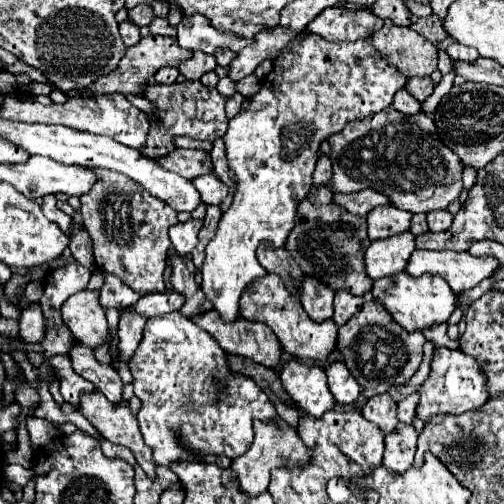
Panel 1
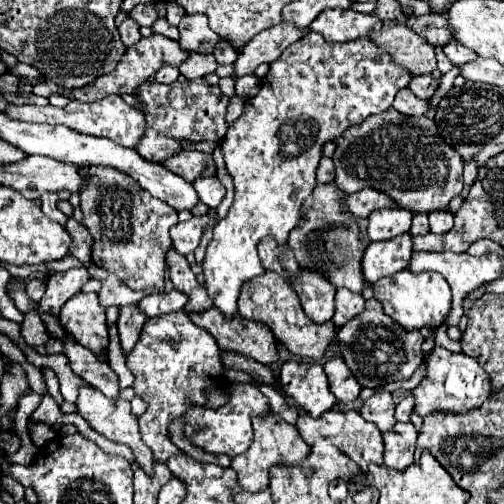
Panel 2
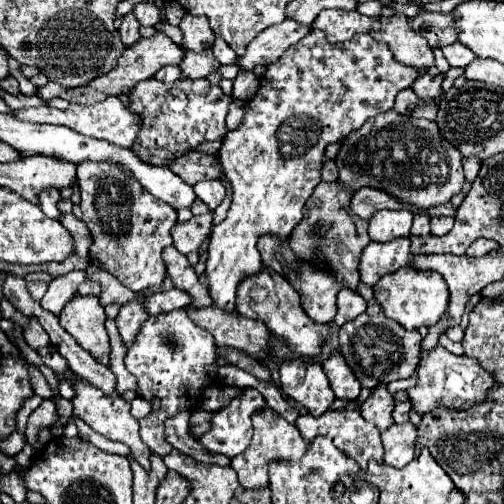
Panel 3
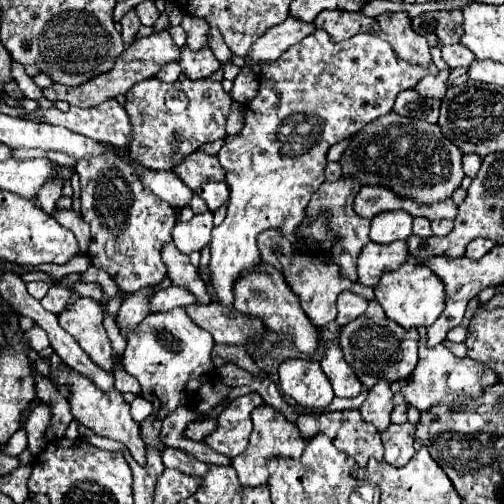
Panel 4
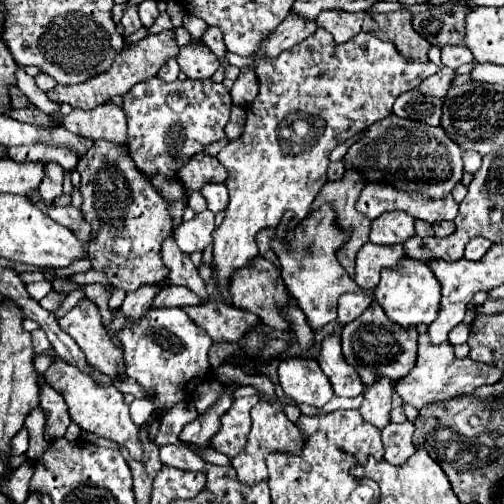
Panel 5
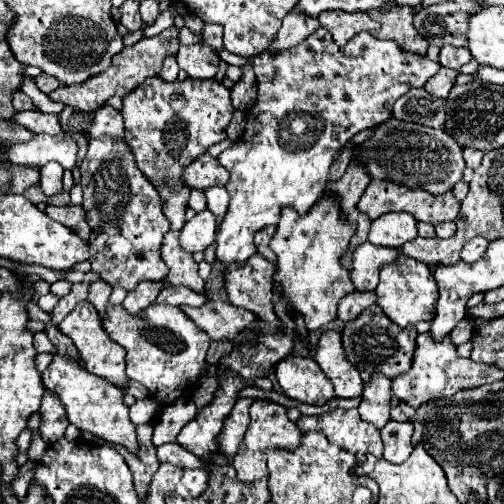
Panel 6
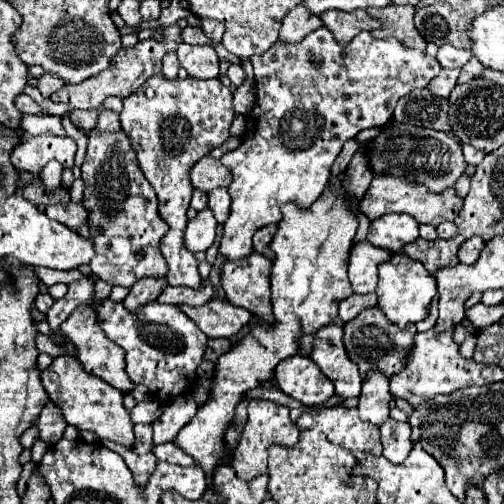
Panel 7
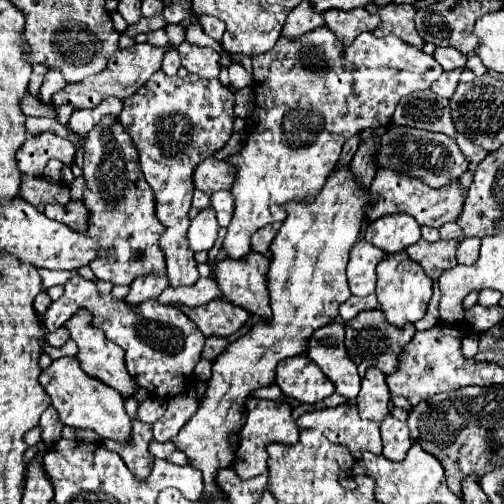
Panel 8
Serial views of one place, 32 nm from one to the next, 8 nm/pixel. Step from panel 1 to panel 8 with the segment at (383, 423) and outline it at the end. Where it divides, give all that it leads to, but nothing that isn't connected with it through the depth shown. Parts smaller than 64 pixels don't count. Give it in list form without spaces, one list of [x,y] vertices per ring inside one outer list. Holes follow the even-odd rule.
[[[368,368],[366,376],[362,378],[362,390],[356,400],[358,400],[356,406],[360,410],[360,418],[380,424],[384,416],[390,414],[388,410],[390,392],[388,392],[386,376],[382,372],[376,372],[376,368]]]

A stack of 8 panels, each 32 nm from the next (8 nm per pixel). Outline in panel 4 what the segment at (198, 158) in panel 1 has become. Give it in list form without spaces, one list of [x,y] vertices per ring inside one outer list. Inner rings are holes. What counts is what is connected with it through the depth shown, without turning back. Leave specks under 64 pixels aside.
[[[192,152],[186,156],[178,166],[174,166],[176,176],[184,180],[192,190],[198,188],[204,180],[224,180],[224,168],[220,168],[220,162],[216,156],[204,154],[204,152]]]

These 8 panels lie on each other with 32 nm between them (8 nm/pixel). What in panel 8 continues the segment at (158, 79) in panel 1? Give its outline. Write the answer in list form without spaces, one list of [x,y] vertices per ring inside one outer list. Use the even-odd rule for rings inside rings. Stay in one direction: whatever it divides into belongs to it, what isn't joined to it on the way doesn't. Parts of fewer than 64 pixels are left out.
[[[168,50],[164,54],[164,62],[162,62],[162,70],[166,76],[176,76],[180,68],[180,58],[178,58],[178,50]]]

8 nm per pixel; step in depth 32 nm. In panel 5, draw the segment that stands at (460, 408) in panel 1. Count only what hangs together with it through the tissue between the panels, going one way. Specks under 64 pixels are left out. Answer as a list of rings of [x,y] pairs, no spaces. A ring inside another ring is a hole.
[[[428,334],[418,338],[418,360],[416,366],[408,376],[398,380],[396,392],[402,396],[406,404],[412,404],[414,408],[422,410],[434,402],[450,402],[462,394],[474,394],[480,386],[494,384],[502,378],[500,370],[488,364],[474,362],[470,358],[456,358],[452,352],[452,346],[448,342],[442,342],[438,346],[432,346],[428,342]]]

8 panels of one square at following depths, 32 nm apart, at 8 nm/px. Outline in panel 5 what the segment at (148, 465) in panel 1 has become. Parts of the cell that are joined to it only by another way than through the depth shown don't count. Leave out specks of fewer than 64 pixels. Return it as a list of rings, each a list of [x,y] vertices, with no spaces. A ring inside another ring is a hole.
[[[56,358],[50,364],[44,378],[54,390],[58,390],[64,396],[72,422],[76,422],[80,428],[84,428],[96,436],[116,440],[118,444],[128,448],[132,458],[136,458],[138,462],[142,460],[142,442],[138,436],[140,428],[132,422],[130,412],[128,412],[128,404],[124,402],[122,392],[118,392],[114,386],[100,388],[90,376],[84,376],[84,372],[80,372],[78,368],[72,368],[70,364],[64,364],[64,360],[60,360],[60,358]]]

